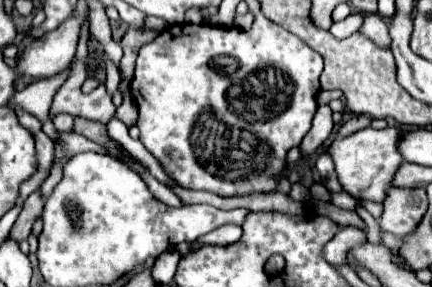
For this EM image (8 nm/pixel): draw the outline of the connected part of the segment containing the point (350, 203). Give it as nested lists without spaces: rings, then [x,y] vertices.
[[[332,195],[332,201],[334,201],[334,205],[338,205],[338,207],[342,207],[342,209],[356,209],[358,207],[358,199],[354,199],[354,197],[350,197],[350,195]]]

